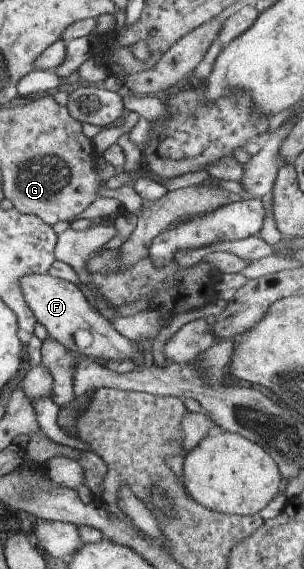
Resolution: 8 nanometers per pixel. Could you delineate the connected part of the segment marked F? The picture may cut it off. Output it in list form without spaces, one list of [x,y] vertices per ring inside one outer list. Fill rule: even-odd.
[[[33,273],[19,279],[19,289],[35,321],[47,332],[47,337],[61,343],[69,352],[105,361],[131,359],[133,363],[141,363],[145,359],[141,355],[141,349],[137,349],[133,342],[119,335],[109,321],[93,311],[85,295],[73,283],[51,277],[47,273]]]

